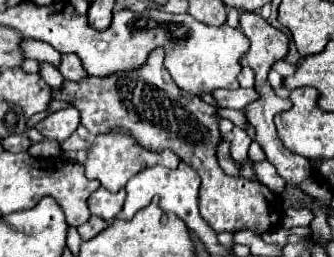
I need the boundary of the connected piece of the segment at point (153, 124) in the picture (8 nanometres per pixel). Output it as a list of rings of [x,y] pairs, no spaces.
[[[156,48],[148,56],[146,64],[128,72],[128,88],[126,72],[114,72],[104,78],[88,74],[78,82],[64,80],[62,88],[52,90],[52,100],[62,100],[78,108],[82,114],[82,126],[94,136],[120,128],[134,136],[134,140],[146,150],[172,150],[184,164],[192,166],[202,178],[200,214],[216,234],[234,234],[240,230],[264,234],[274,230],[282,216],[280,196],[270,192],[270,188],[258,180],[234,178],[220,168],[216,160],[216,148],[222,142],[222,134],[218,130],[220,118],[216,114],[218,108],[202,102],[190,92],[180,90],[162,62],[164,50]]]

